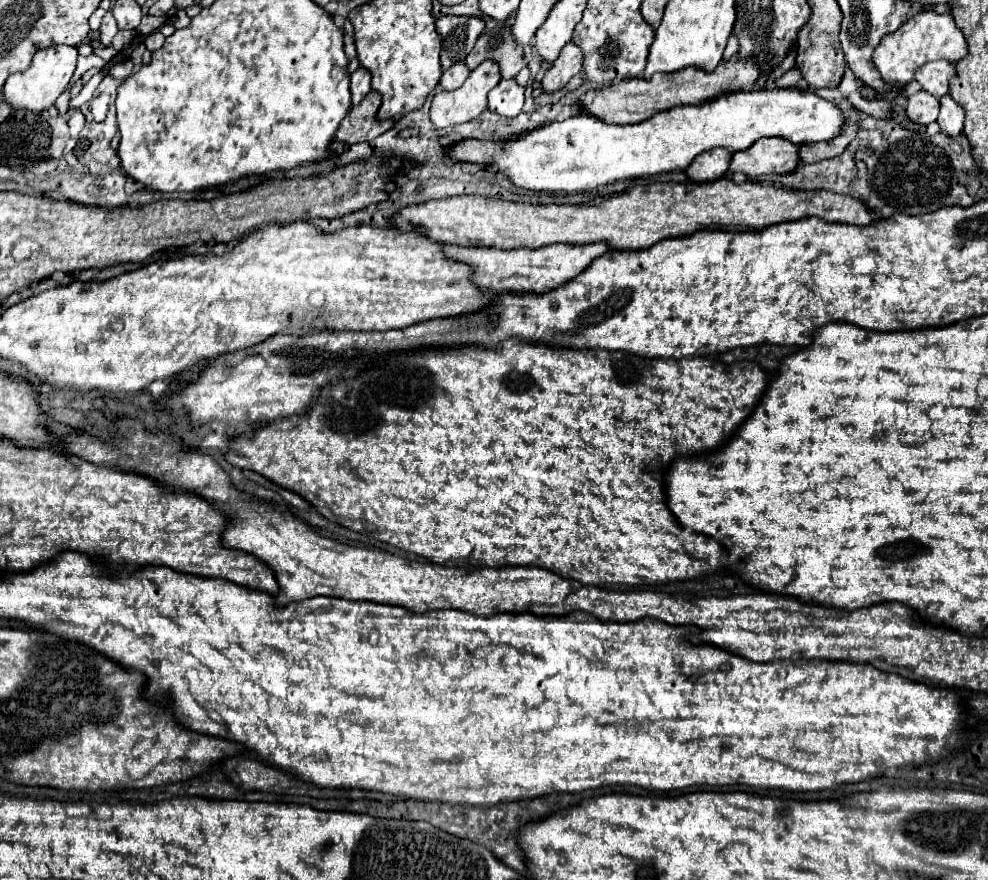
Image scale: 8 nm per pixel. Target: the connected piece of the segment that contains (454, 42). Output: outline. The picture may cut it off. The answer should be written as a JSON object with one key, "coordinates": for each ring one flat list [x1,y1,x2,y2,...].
{"coordinates":[[442,16,436,20,436,30,442,38,442,70,448,70,452,64,466,60,484,30,484,22,468,16]]}

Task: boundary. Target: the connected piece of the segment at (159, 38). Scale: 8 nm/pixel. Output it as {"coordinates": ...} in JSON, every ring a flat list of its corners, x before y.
{"coordinates":[[159,30,146,36,144,39,145,46,151,53,160,49,164,41,165,37]]}

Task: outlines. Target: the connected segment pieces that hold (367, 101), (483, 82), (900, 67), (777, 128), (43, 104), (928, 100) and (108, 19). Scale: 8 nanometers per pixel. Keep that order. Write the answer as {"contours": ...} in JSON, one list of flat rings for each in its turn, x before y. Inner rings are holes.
{"contours":[[[370,92,366,94,366,98,354,106,348,116,340,122,340,128,336,132,336,140,338,142,346,142,346,144,358,144,358,142,370,142,376,136,380,136,382,132,386,132,388,128,392,128,394,122,390,120,378,120,376,112,380,108,380,94,378,92]],[[484,60,470,72,458,90,442,90,432,98,432,124,436,128,448,128,478,118,488,108,486,96,500,82,500,78,500,66,494,60]],[[922,10,910,16,896,32,886,34,880,46,874,52,874,64,882,74,882,80,890,86,908,86,914,80,918,68,932,60,948,60,958,62,966,56,966,40,956,26,950,12,936,12,936,10]],[[774,88,724,94,700,106,676,106,658,112,646,122,626,126,608,124,590,114,578,114,512,138,466,138,460,144,452,144,446,154,456,162,480,168,496,166,516,188,578,194,620,180,684,170,702,152,712,148,728,148,730,152,746,150,764,136,786,138,798,146,830,140,840,132,842,122,842,112,816,94]],[[52,46,52,48,44,48,44,50,36,52,32,66,26,72,8,76,8,80,4,84,4,100,14,110,28,110,34,114,42,114,44,110,54,106,58,96,68,86,74,70,76,70,76,60,78,60,78,50,68,48,68,46]],[[920,90,916,92,914,96,908,98,906,102,906,114,912,122,916,124,924,124,928,126,930,122,936,122,938,118,938,112,940,112,940,102,938,98,934,98,932,94]],[[106,12,104,20,102,20,102,26,100,26,100,42,102,42,104,46,110,46,116,34,118,34,116,20,112,20,112,12]]]}

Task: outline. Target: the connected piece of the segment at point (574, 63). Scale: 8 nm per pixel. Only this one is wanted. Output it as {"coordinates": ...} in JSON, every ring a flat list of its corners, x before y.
{"coordinates":[[570,42,560,52,558,60,550,66,550,70,546,70,546,74,542,78,542,90,544,92,562,90,568,84,568,80,580,72,580,68,582,68,582,52,580,52,580,48,576,48,576,44]]}

